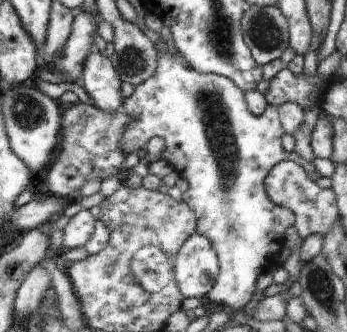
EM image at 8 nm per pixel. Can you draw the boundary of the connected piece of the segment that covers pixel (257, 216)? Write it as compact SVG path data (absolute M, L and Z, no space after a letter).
M173 48L159 52L155 73L136 85L135 91L123 99L121 111L133 119L121 137L121 151L126 155L135 153L140 158L147 153L147 142L152 137L165 141L165 151L161 159L173 165L176 173L188 183L187 194L182 201L189 205L197 219L196 232L209 239L216 251L219 275L213 289L206 295L219 305L227 305L237 312L252 300L257 277L273 267L273 261L285 247L285 231L294 225L294 213L286 207L273 203L264 188L268 171L277 163L291 160L305 169L307 177L314 182L320 174L311 161L299 157L297 153L285 152L282 146L284 131L278 117L278 107L267 104L265 113L256 116L245 103L244 91L226 76L199 73L186 62L181 53Z

